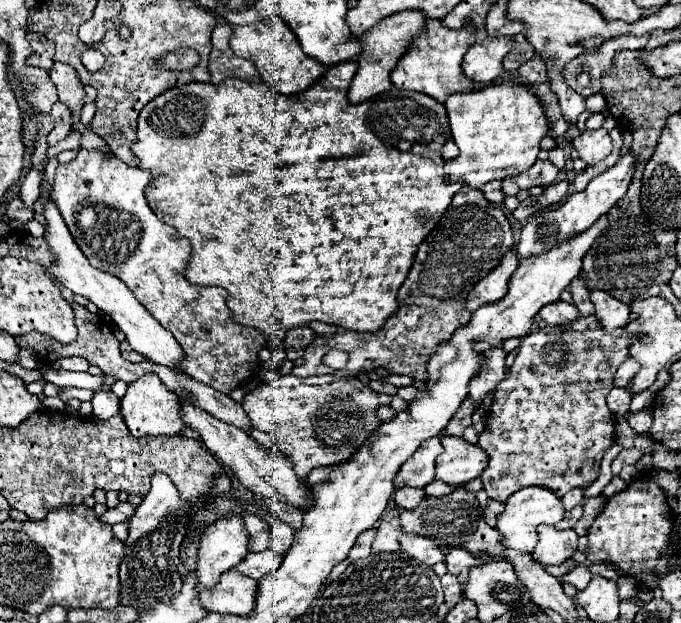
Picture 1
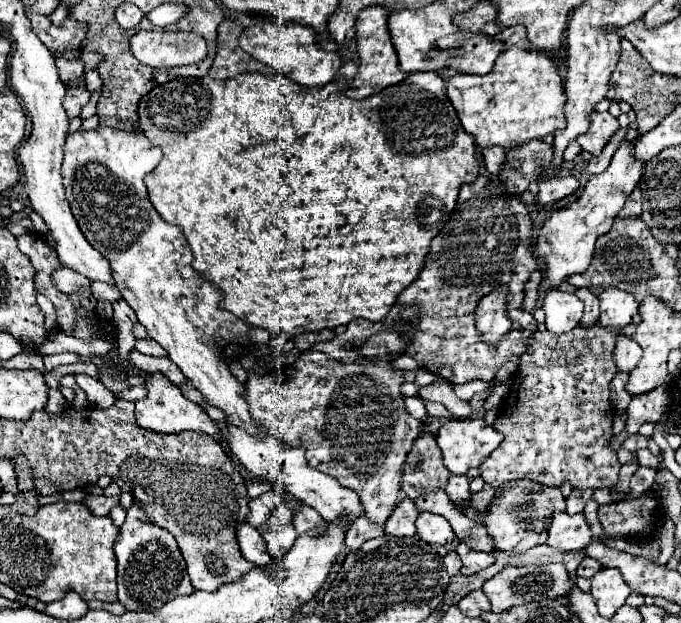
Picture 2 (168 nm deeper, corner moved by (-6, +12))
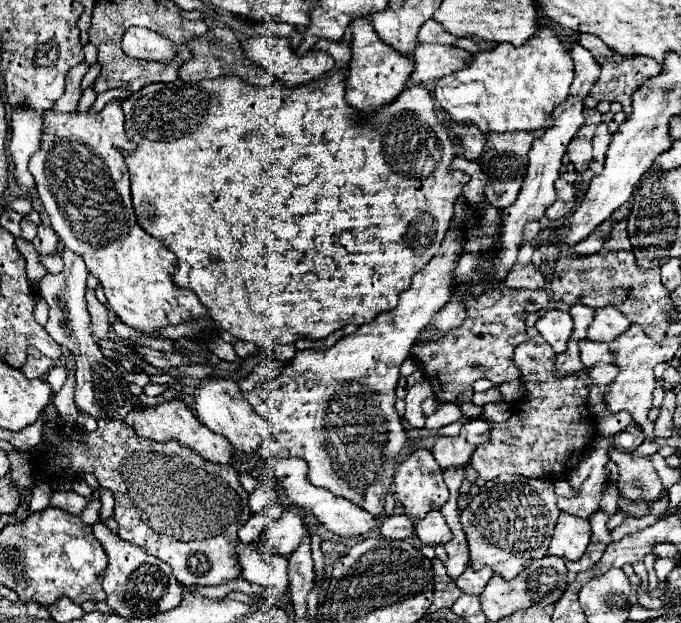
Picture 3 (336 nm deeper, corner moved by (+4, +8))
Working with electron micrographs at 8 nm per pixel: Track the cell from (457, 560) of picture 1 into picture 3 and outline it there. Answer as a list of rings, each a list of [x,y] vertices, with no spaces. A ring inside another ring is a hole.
[[[466,568],[466,572],[460,576],[460,578],[456,578],[456,586],[462,590],[462,592],[466,592],[466,594],[476,594],[476,596],[480,596],[482,594],[482,590],[484,590],[484,586],[488,584],[488,580],[494,576],[494,572],[490,570],[490,568],[482,568],[482,570],[478,570],[478,572],[472,572],[472,568]]]

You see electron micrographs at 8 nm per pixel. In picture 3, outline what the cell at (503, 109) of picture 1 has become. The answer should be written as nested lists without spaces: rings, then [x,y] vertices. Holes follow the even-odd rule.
[[[540,24],[536,36],[528,44],[516,48],[512,44],[496,44],[488,52],[472,54],[468,68],[462,68],[436,82],[436,102],[456,122],[472,122],[484,134],[538,130],[552,126],[552,110],[568,96],[574,70],[568,50],[558,34]]]

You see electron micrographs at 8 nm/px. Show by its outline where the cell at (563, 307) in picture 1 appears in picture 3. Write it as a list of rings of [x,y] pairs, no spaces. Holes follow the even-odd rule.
[[[546,310],[544,316],[536,324],[542,338],[552,346],[556,354],[566,352],[570,334],[572,334],[572,318],[560,310]]]

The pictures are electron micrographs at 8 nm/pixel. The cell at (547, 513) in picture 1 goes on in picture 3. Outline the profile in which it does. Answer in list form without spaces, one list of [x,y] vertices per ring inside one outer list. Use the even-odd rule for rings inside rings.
[[[502,474],[480,486],[480,492],[462,510],[460,524],[472,552],[472,570],[490,566],[504,580],[518,576],[530,562],[548,554],[548,544],[560,516],[552,480],[528,480],[524,476]]]

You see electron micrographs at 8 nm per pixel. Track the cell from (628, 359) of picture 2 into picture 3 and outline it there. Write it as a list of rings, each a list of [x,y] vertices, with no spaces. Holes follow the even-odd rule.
[[[580,342],[580,360],[586,368],[598,364],[598,362],[608,362],[612,364],[612,354],[608,350],[608,344],[604,342]]]

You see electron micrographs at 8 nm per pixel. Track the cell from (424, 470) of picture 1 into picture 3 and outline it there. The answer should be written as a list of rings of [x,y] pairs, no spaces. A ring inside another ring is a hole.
[[[418,448],[414,450],[398,468],[396,476],[394,476],[394,492],[396,492],[396,498],[400,500],[400,504],[404,506],[404,514],[410,516],[412,520],[418,520],[418,518],[424,518],[428,512],[432,510],[440,510],[446,500],[448,500],[448,488],[442,480],[442,468],[436,464],[434,456],[424,450],[424,448]]]

